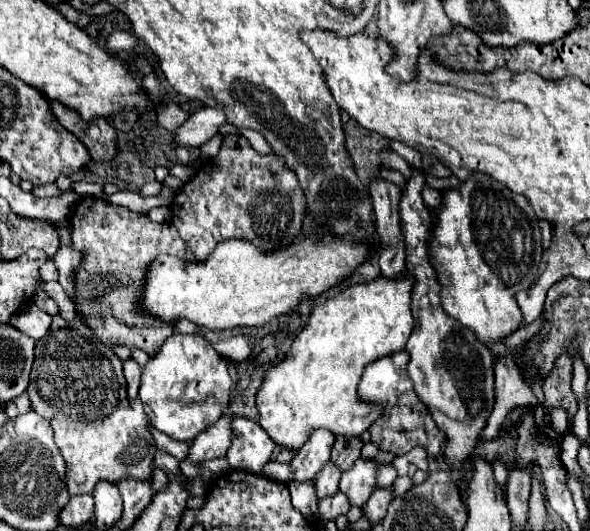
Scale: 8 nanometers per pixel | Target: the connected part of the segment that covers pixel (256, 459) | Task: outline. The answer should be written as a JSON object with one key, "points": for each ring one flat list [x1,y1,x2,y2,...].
{"points":[[241,415,233,417,233,437,231,447,227,449,227,461,233,469,259,475,273,449,275,443,259,423,247,421,247,417]]}

